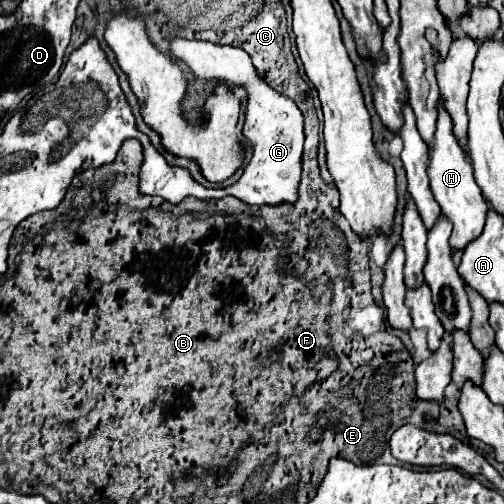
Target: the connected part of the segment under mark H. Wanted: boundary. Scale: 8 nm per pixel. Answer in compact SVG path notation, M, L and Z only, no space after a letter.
M439 100L439 120L437 120L437 132L435 132L435 142L433 148L429 150L429 178L431 178L431 190L435 194L435 200L441 206L441 212L449 218L453 224L453 234L451 234L451 246L455 250L467 248L479 234L483 232L485 226L485 216L487 216L487 200L481 194L481 188L477 186L473 178L473 168L471 162L467 160L467 154L463 148L459 148L453 132L451 132L451 118L443 110L443 100Z

